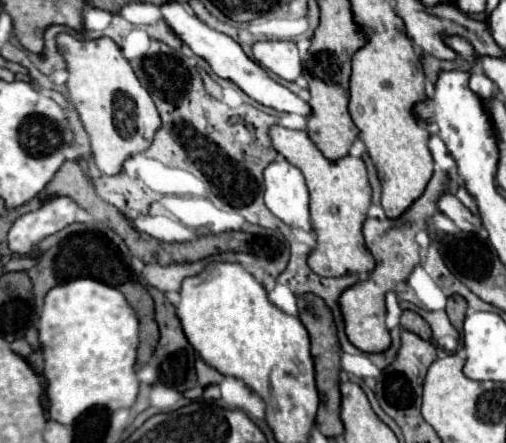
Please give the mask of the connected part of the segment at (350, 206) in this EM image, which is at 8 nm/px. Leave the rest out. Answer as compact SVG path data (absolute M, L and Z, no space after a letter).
M272 125L268 133L274 149L302 171L310 191L310 221L316 247L308 255L308 267L322 277L340 277L356 271L370 273L376 261L366 249L362 237L362 223L370 207L370 185L364 161L352 155L346 155L338 161L328 161L310 141L306 131Z

